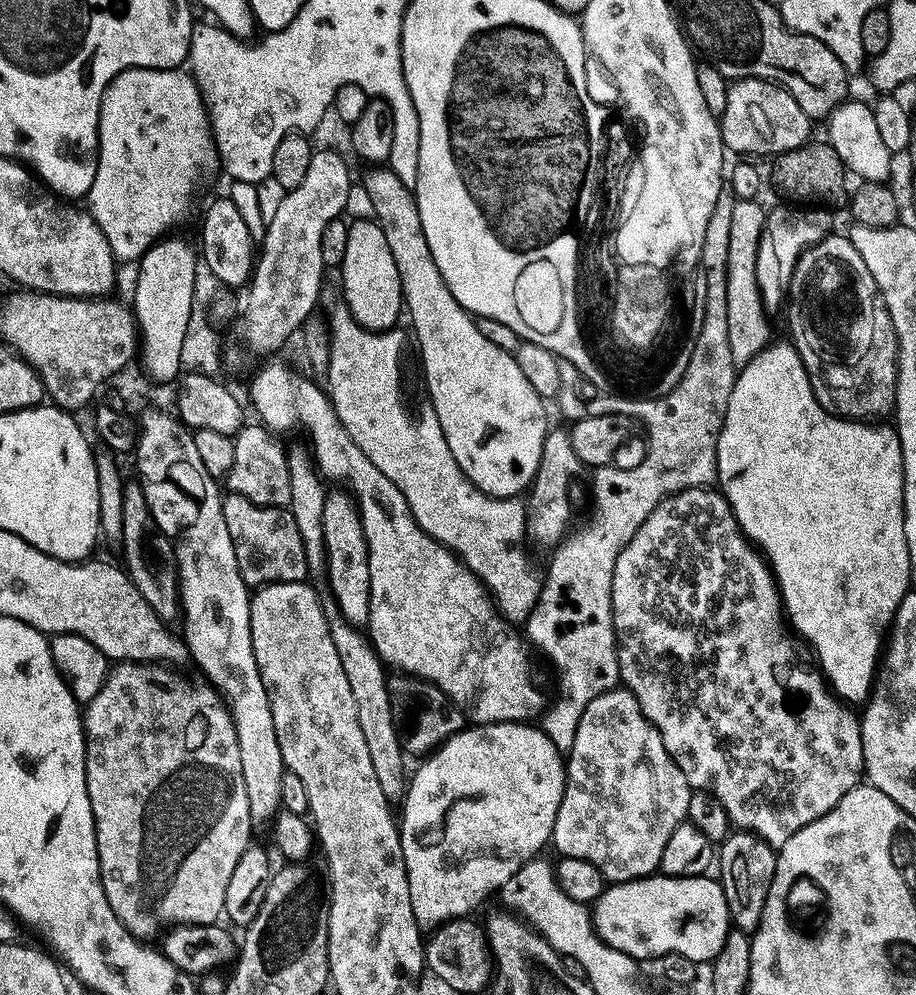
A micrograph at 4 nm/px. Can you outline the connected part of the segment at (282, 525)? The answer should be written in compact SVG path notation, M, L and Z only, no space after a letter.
M233 493L225 497L224 510L231 541L245 577L252 578L256 571L260 571L265 585L302 583L309 579L306 546L298 526L292 522L291 511L256 507L246 497Z

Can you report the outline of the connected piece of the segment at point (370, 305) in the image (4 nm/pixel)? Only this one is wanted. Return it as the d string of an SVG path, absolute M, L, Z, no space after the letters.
M357 220L349 227L342 272L342 295L356 321L371 332L393 331L399 325L396 323L400 316L402 320L406 312L402 278L398 278L398 266L394 262L394 253L386 243L386 234L382 234L375 220Z

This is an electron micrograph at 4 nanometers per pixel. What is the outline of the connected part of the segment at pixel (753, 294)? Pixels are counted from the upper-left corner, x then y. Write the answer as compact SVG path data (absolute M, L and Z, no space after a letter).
M737 199L734 206L734 219L730 233L730 262L728 263L728 309L730 310L730 354L734 356L737 369L743 370L747 364L761 359L765 355L764 347L772 340L772 328L768 325L769 309L758 286L758 250L762 242L764 227L768 221L768 212L762 203L756 200Z

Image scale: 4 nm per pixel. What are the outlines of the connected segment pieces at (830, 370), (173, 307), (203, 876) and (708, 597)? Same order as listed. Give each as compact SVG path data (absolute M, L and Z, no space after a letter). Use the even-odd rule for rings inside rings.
M828 235L801 257L792 276L788 324L800 347L798 354L806 361L814 394L823 408L841 420L876 422L891 417L896 406L900 347L890 310L878 290L878 282L874 282L874 274L870 274L866 262L862 262L862 254L858 254L851 239L847 235L836 235Z
M172 239L161 240L138 261L140 277L136 280L136 297L130 300L130 307L136 317L138 336L142 341L142 368L153 381L156 379L157 385L171 385L181 375L182 346L191 312L198 303L197 249L195 252L186 241Z
M117 663L108 673L108 681L102 686L98 698L87 705L84 712L84 733L88 743L86 754L86 782L90 790L90 806L94 806L94 822L98 834L98 858L102 870L102 886L114 914L130 930L130 934L141 942L151 941L151 936L159 937L160 928L171 929L182 924L211 924L224 916L226 890L230 886L230 877L242 862L242 854L253 847L251 804L254 801L250 791L250 780L246 775L246 755L239 749L238 734L232 715L219 692L211 686L191 684L172 673L168 666L155 664Z
M707 487L678 492L668 500L662 501L654 510L654 514L646 518L638 534L634 534L630 546L622 550L618 558L618 566L614 566L612 617L616 627L616 649L620 659L620 678L623 687L632 692L634 698L638 698L638 706L642 714L658 730L658 734L662 734L662 742L666 742L666 750L678 766L678 770L686 774L686 782L692 789L708 792L714 798L718 798L718 802L722 802L726 810L733 829L752 832L758 838L765 840L771 848L779 850L786 846L786 842L790 842L790 838L794 838L794 834L798 834L798 830L830 814L830 810L834 810L834 806L838 806L838 802L842 802L846 794L861 787L866 776L864 739L860 733L861 717L857 713L856 716L852 713L855 711L832 691L827 679L824 679L821 684L812 684L812 688L806 694L806 710L804 714L800 714L798 724L794 724L794 672L796 670L790 670L790 646L786 646L786 642L778 642L782 646L776 650L774 660L768 660L764 664L766 670L764 692L746 692L746 678L744 678L746 666L740 666L740 658L742 658L742 644L750 640L750 624L786 624L786 613L772 569L740 529L732 507L719 491Z

